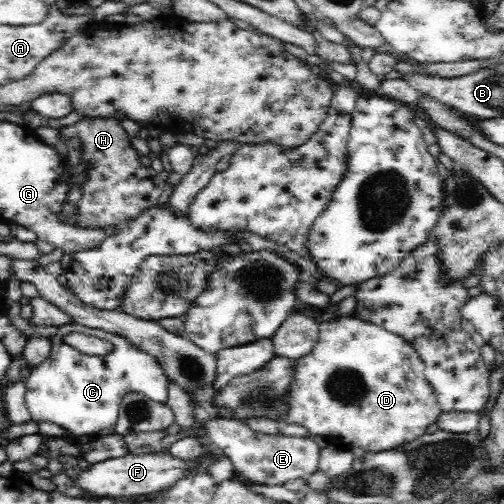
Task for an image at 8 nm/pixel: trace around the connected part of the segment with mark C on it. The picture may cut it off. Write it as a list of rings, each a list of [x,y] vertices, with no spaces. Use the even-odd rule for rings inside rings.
[[[69,322],[60,325],[50,339],[48,360],[44,360],[25,380],[25,403],[32,420],[52,422],[72,434],[85,434],[93,439],[116,433],[119,406],[126,394],[142,394],[152,402],[166,405],[171,382],[162,366],[154,355],[138,348],[125,336]],[[70,332],[110,340],[115,349],[106,357],[80,353],[64,341],[64,336]]]

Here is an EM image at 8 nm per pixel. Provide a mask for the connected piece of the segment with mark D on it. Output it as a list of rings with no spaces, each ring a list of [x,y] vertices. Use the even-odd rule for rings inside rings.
[[[346,316],[343,318],[323,321],[319,324],[319,339],[316,346],[313,348],[309,355],[297,358],[294,364],[294,372],[292,377],[294,380],[287,386],[287,391],[281,396],[281,399],[286,402],[283,406],[285,413],[275,418],[276,423],[284,422],[284,424],[292,424],[302,426],[310,436],[323,436],[327,439],[329,444],[337,445],[345,448],[346,450],[351,447],[360,447],[364,451],[380,452],[386,449],[396,448],[398,445],[416,440],[418,436],[426,433],[426,428],[430,424],[436,423],[438,416],[441,413],[440,407],[437,405],[434,393],[430,385],[426,383],[424,377],[424,365],[422,361],[415,354],[413,346],[408,344],[405,340],[390,334],[380,328],[375,328],[371,324],[366,324],[357,318],[350,318]]]

